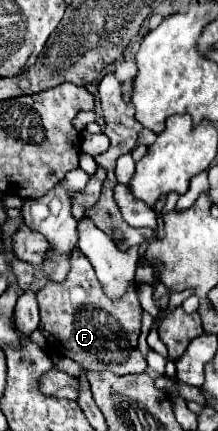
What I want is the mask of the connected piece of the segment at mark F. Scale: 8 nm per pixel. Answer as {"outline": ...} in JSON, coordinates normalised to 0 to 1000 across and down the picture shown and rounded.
{"outline":[[[349,575],[330,585],[330,622],[284,659],[220,654],[165,682],[183,710],[174,766],[211,780],[220,803],[266,821],[330,831],[376,858],[505,858],[532,868],[606,868],[670,858],[670,831],[633,812],[633,780],[651,752],[651,715],[615,673],[560,696],[505,696],[413,613],[413,603]]]}

